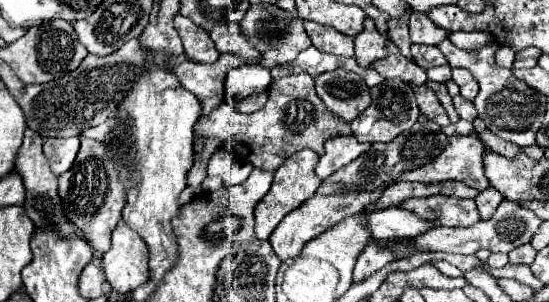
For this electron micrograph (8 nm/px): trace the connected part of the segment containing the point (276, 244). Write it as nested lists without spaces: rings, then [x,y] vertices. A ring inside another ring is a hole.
[[[383,187],[377,189],[377,191],[373,191],[373,193],[347,193],[347,195],[327,195],[327,197],[315,195],[315,197],[311,197],[309,201],[305,201],[299,209],[291,211],[291,213],[281,221],[279,229],[275,229],[275,233],[271,233],[269,243],[273,245],[273,249],[275,249],[275,253],[277,253],[277,257],[279,257],[281,261],[295,259],[295,257],[301,253],[301,249],[303,249],[303,245],[305,245],[307,241],[311,241],[313,237],[319,237],[325,229],[335,227],[341,219],[359,213],[363,207],[367,207],[369,203],[373,203],[381,193],[383,193]]]

